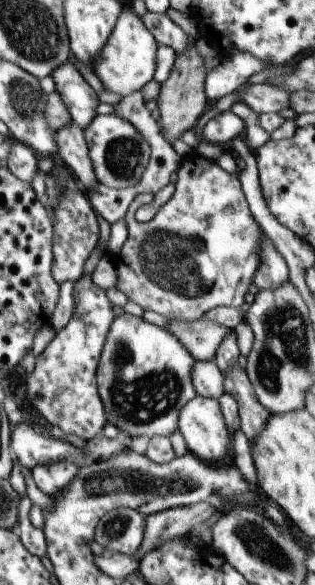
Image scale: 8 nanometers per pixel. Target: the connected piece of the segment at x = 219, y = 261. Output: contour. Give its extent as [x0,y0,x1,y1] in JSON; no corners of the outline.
[113,151,261,321]

